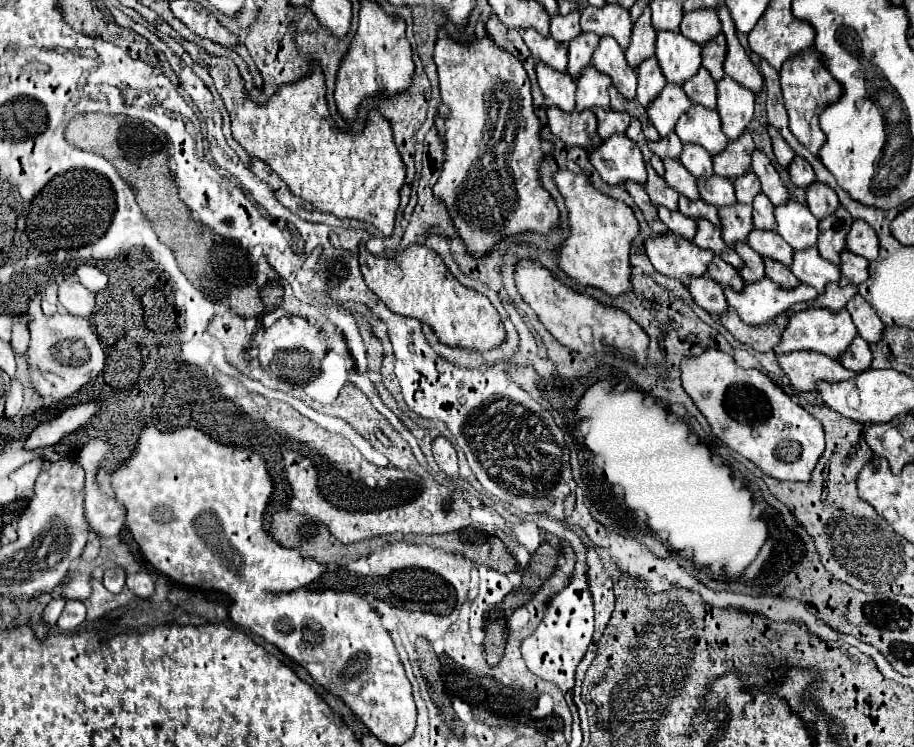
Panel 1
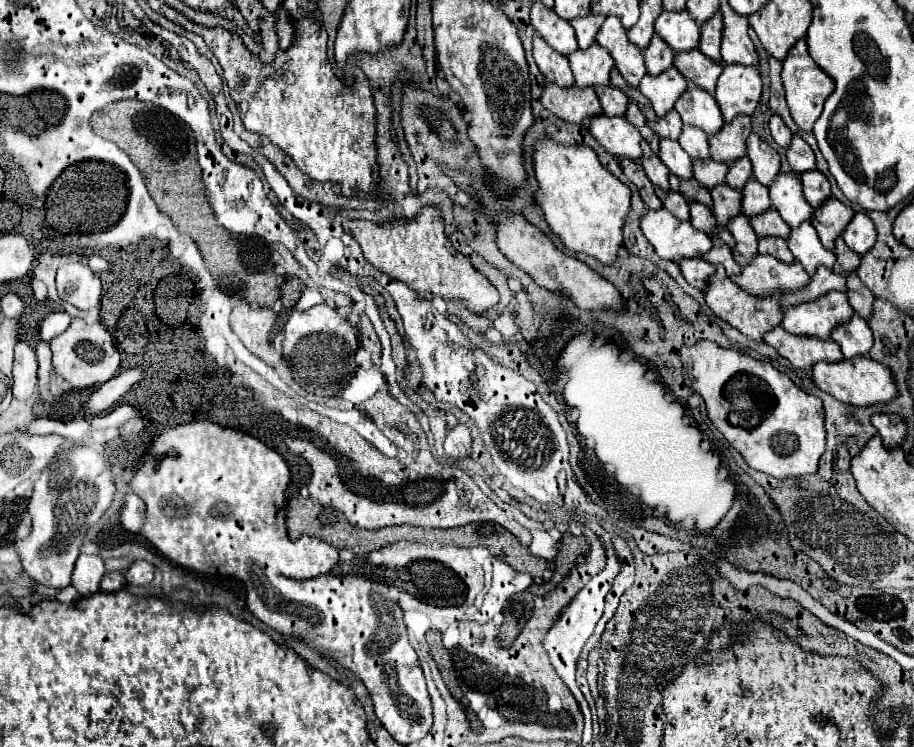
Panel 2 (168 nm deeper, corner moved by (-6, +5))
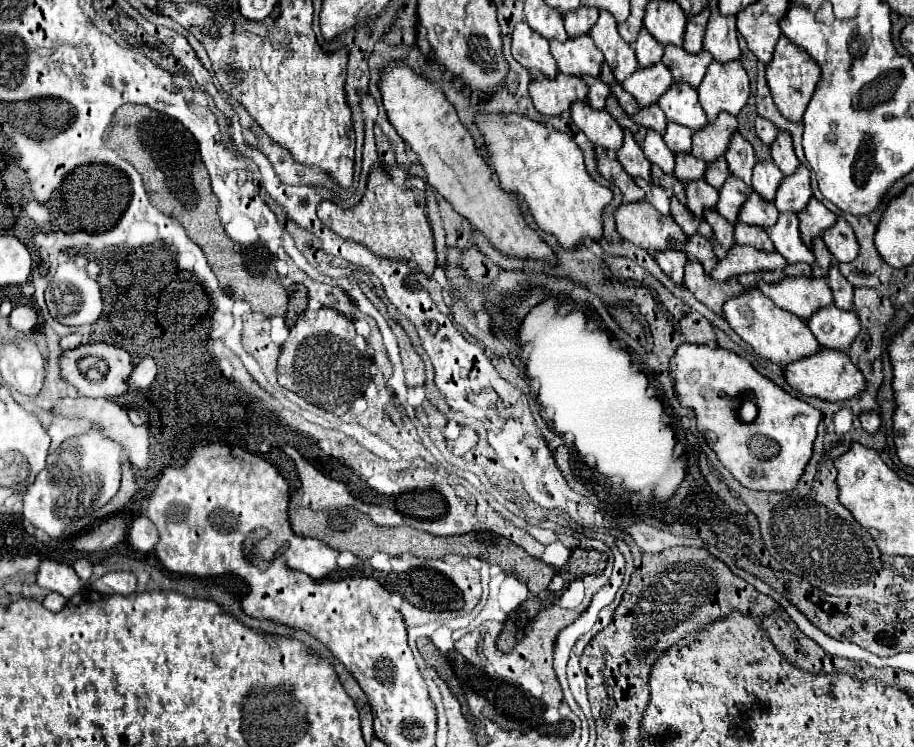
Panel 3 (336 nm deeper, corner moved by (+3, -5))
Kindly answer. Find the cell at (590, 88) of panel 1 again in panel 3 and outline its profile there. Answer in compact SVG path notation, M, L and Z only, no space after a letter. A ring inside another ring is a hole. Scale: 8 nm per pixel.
M584 35L576 41L566 41L550 43L550 53L556 59L558 71L564 75L574 75L574 77L592 77L596 79L600 75L600 67L604 63L604 57L600 49L594 45L594 41Z

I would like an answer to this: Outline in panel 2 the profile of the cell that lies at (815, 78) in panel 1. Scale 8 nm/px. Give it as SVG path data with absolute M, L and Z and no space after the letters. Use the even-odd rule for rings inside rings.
M799 39L795 43L795 47L789 49L785 61L783 61L783 71L781 71L781 79L783 79L783 87L785 87L785 97L791 109L791 115L795 119L795 123L803 129L803 131L813 131L813 123L819 119L821 115L821 107L825 103L825 99L833 93L835 83L833 79L811 59L811 55L807 53L807 43L805 39Z

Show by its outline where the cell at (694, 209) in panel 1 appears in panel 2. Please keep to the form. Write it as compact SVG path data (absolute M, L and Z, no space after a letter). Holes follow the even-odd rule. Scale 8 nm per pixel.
M669 175L669 183L671 183L671 189L679 191L685 199L691 199L691 201L699 201L707 207L711 207L711 195L709 195L709 189L707 187L701 187L701 183L697 183L695 179L677 179L673 175Z

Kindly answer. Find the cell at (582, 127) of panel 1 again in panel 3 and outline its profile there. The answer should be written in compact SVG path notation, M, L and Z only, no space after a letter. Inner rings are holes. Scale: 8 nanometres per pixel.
M562 73L552 81L536 75L530 83L530 97L542 115L558 117L570 111L572 103L586 101L588 85L580 77L564 77Z

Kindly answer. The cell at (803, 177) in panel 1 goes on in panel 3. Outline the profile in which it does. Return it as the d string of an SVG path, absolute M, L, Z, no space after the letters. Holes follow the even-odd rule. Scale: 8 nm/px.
M780 131L778 137L776 137L776 141L772 143L770 151L772 151L772 161L774 161L774 165L776 165L786 177L796 173L796 169L800 167L800 161L798 161L798 157L796 157L796 151L794 151L794 147L792 147L792 139L788 137L788 133Z

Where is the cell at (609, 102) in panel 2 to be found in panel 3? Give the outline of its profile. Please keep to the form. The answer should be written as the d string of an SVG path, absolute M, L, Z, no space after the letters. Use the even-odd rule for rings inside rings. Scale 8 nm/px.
M588 79L588 87L590 87L588 105L592 109L604 109L606 107L606 99L610 95L608 85L604 85L600 79Z

